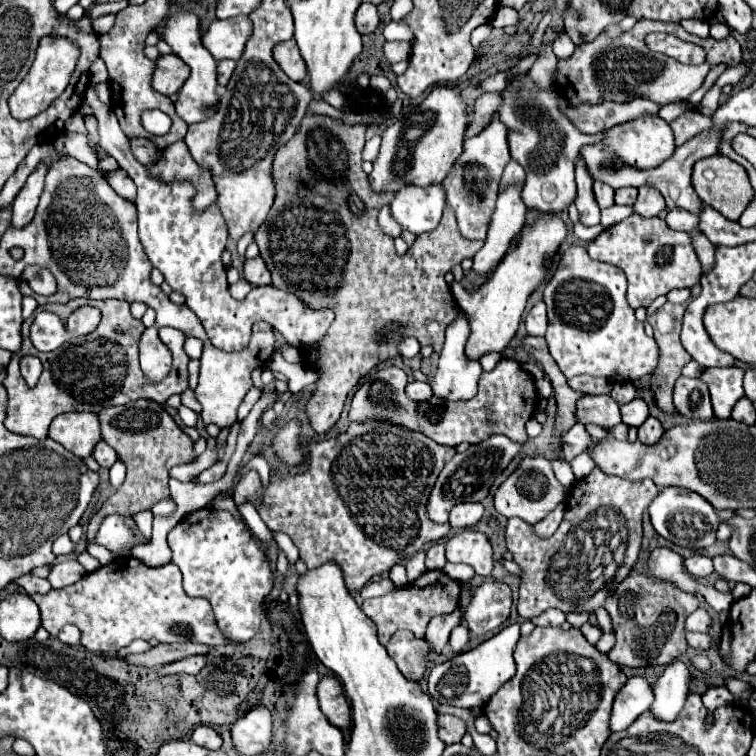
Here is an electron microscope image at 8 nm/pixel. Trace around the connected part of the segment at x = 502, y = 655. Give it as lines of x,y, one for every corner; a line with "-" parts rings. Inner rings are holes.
519,624
503,628
499,634
489,638
487,642
479,644
469,652
461,652
451,660
435,666
429,676
429,694
435,702
447,702
459,708
473,708
483,706
487,700
515,674
515,660
513,648
519,640

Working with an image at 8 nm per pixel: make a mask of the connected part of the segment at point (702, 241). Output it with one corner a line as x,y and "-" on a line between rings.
693,230
691,238
693,238
695,252
699,256
699,262
701,262
701,270
703,274
707,274
715,266
715,246
699,230

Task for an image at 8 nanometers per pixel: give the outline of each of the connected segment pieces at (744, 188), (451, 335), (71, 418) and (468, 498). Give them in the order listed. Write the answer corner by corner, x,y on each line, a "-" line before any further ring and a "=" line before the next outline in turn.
723,156
703,158
701,162
697,162
695,170
693,170
691,184
693,184
695,192
697,192
697,196
703,200
703,204
719,210
729,220
739,220
743,210
753,200
753,188
749,184
745,168
739,166
737,162
729,160
729,158
723,158
=
461,314
447,330
445,346
439,356
439,368
437,368
435,376
431,378
433,396
443,398
443,400
451,400
451,402
465,402
477,394
477,382
479,382
479,376
483,370
481,370
479,362
469,362
469,358
465,358
467,338
469,338
469,322
467,322
467,316
=
93,412
59,414
49,426
49,438
79,458
87,458
91,456
93,446
101,440
97,416
=
493,436
477,446
469,446
463,454
455,454
447,464
445,470
441,470
427,502
427,516
435,524
445,524
449,518
449,510
459,502
483,502
483,498
489,494
489,488
497,474
501,474
507,464
515,458
515,454
521,450
521,444
505,438
505,436

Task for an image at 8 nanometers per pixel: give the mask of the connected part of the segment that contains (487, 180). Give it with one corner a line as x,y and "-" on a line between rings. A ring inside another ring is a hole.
493,116
493,122
477,136
465,138
465,150
455,162
453,170
447,174
443,186
447,190
447,204
455,210
459,230
469,240
485,240
487,226
491,222
495,200
497,200
497,186
503,174
503,168
509,164
509,146
505,138
507,130
505,124
499,122
497,116

